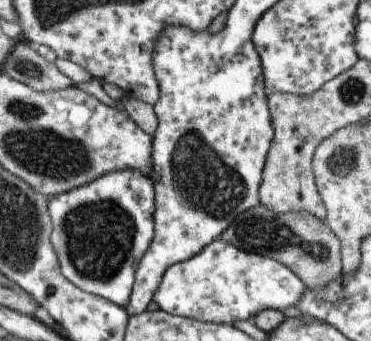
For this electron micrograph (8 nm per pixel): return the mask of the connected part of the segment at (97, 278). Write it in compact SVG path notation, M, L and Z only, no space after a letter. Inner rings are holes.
M130 169L104 173L93 181L50 198L50 238L58 255L61 273L79 289L124 308L130 300L136 265L154 236L154 205L154 187L150 177L141 170Z

